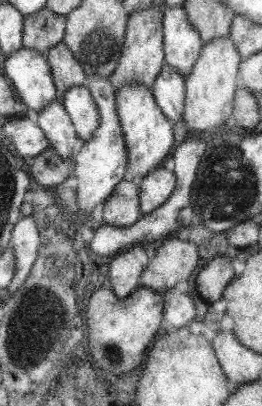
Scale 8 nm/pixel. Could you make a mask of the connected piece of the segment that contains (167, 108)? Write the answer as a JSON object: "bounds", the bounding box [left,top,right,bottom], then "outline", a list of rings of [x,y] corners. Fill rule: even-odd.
{"bounds":[150,64,185,120],"outline":[[[164,64],[163,70],[156,76],[155,82],[150,86],[156,104],[169,120],[182,118],[185,102],[185,76]]]}

